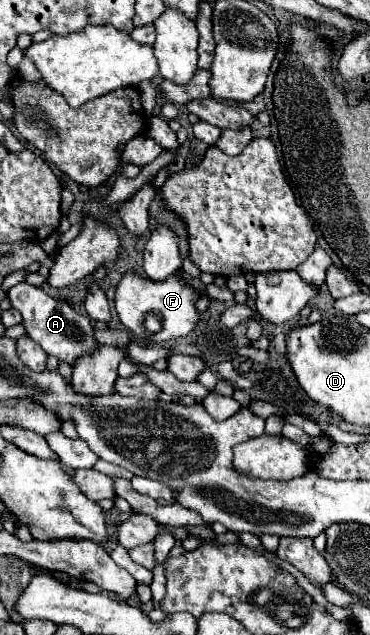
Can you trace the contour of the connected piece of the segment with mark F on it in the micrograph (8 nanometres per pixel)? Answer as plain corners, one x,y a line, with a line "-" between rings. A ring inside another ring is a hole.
176,270
166,280
160,280
160,282
154,282
146,276
128,272
122,276
122,280
116,286
114,308
116,308
120,322
132,332
132,336
136,340
140,340
140,342
148,340
150,344
162,344
162,342
168,342
174,338
188,336
196,328
196,324
200,322
200,314
196,308
198,298
200,298
200,294
192,286
188,286
188,280
184,278
182,270
-
148,314
152,314
160,322
162,328
158,332
146,334
144,322
146,322

